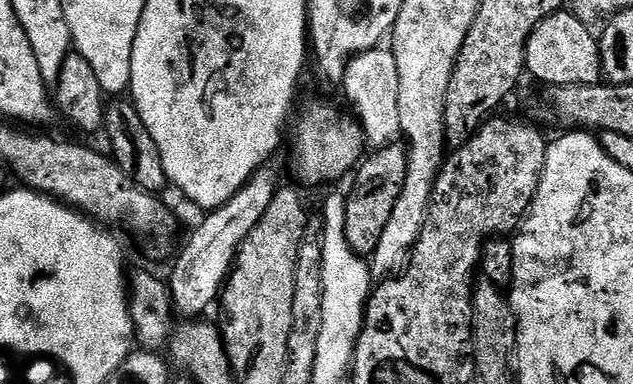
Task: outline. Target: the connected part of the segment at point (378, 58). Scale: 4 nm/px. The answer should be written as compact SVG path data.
M379 47L355 55L348 62L342 86L356 111L354 113L364 131L365 142L376 149L395 142L400 135L401 122L398 106L398 65L392 51Z

